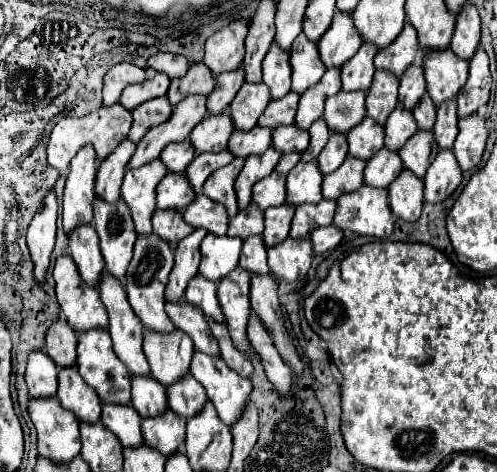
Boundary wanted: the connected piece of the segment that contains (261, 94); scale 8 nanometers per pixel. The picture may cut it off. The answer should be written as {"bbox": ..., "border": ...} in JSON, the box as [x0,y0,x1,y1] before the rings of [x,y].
{"bbox":[229,83,271,131],"border":[[[263,83],[243,85],[229,105],[229,117],[233,119],[235,129],[251,131],[257,125],[257,119],[261,117],[269,101],[271,101],[269,89]]]}

